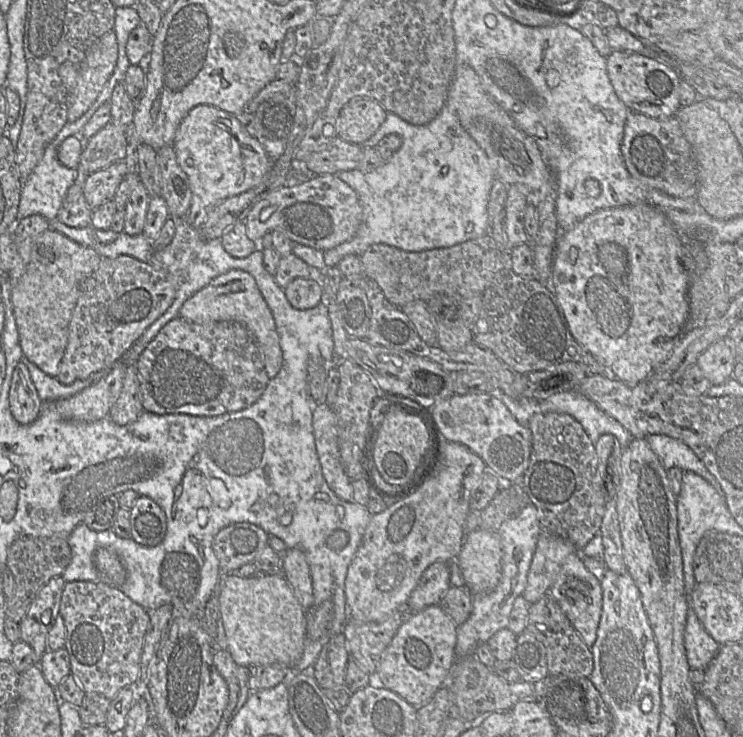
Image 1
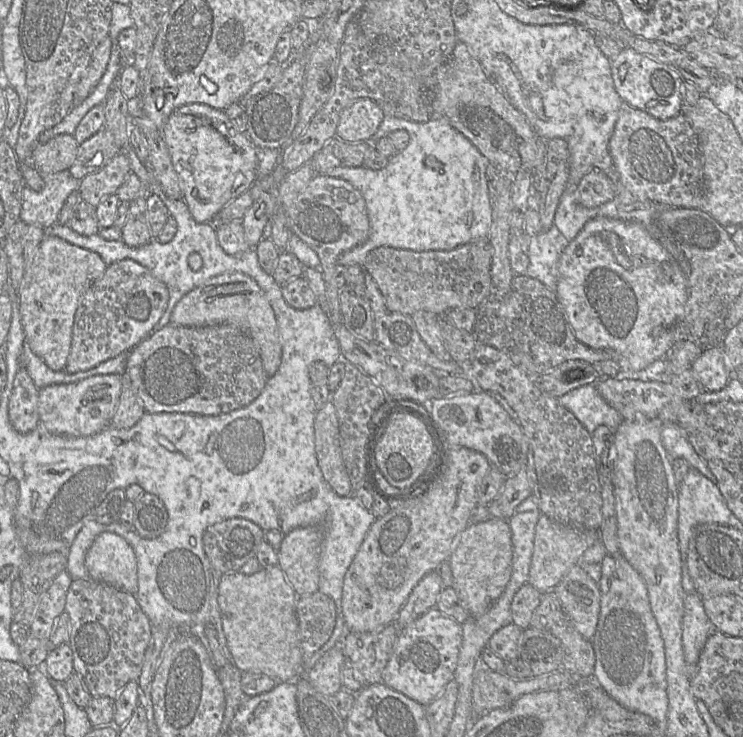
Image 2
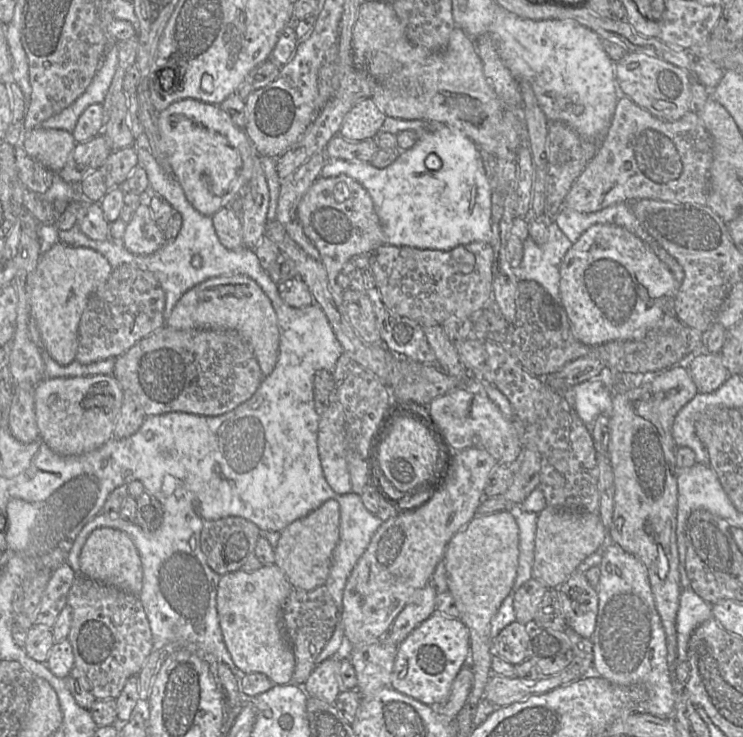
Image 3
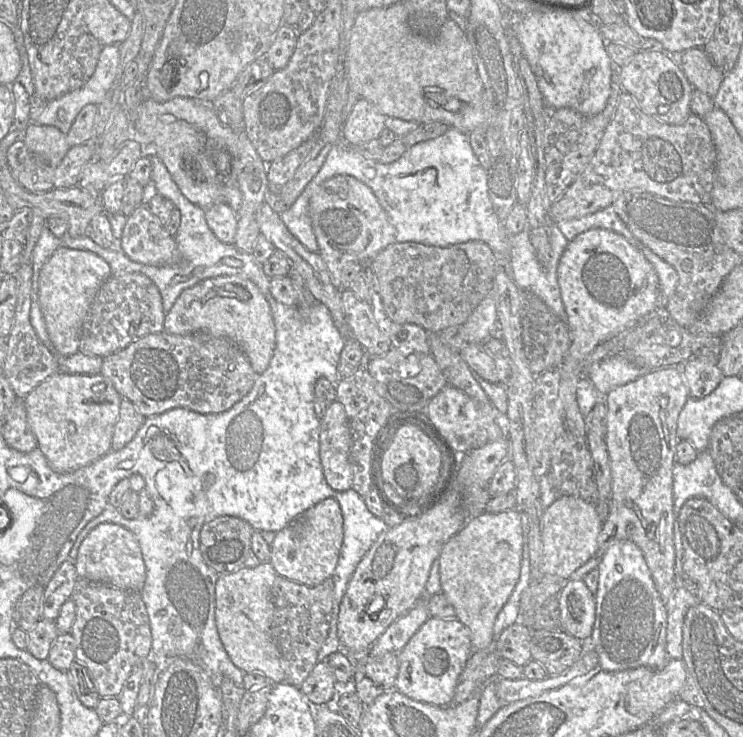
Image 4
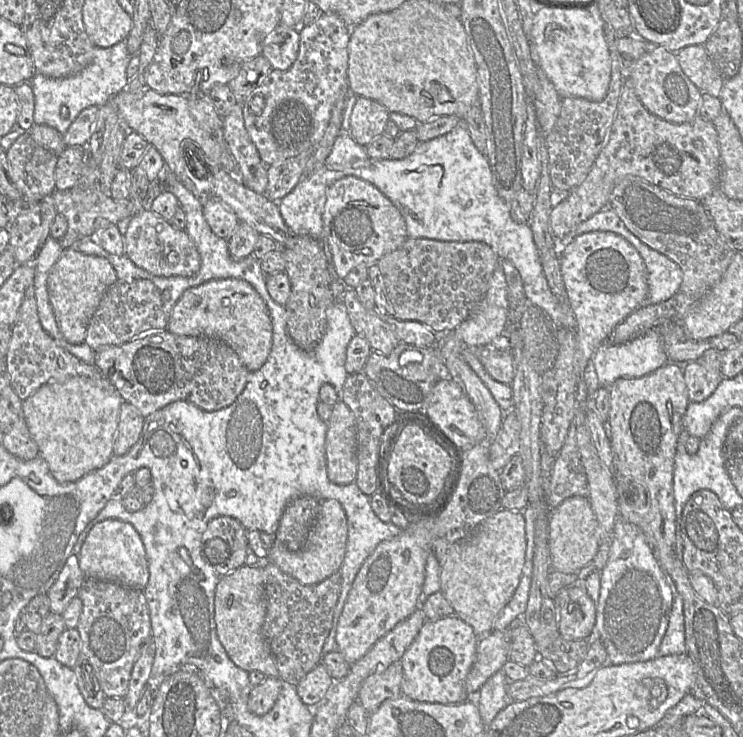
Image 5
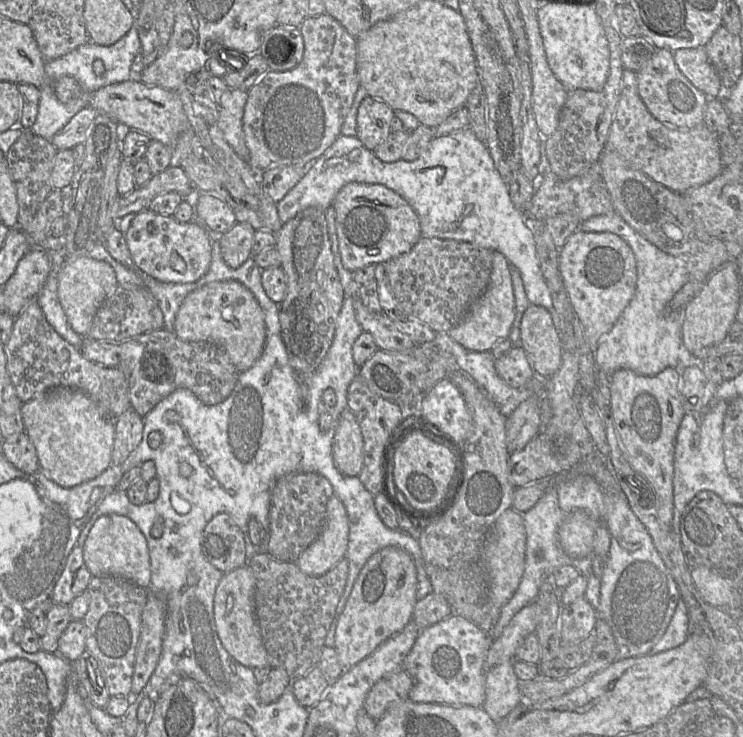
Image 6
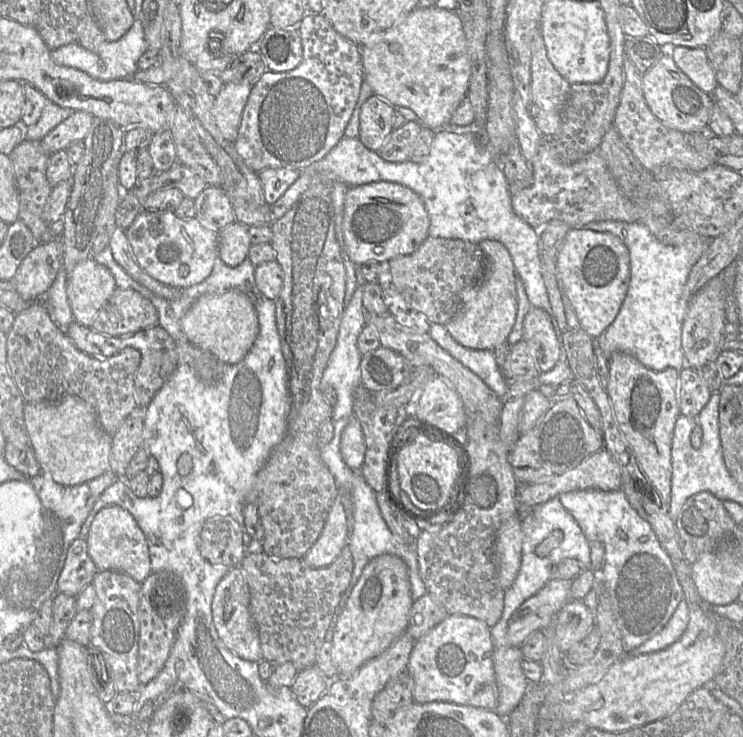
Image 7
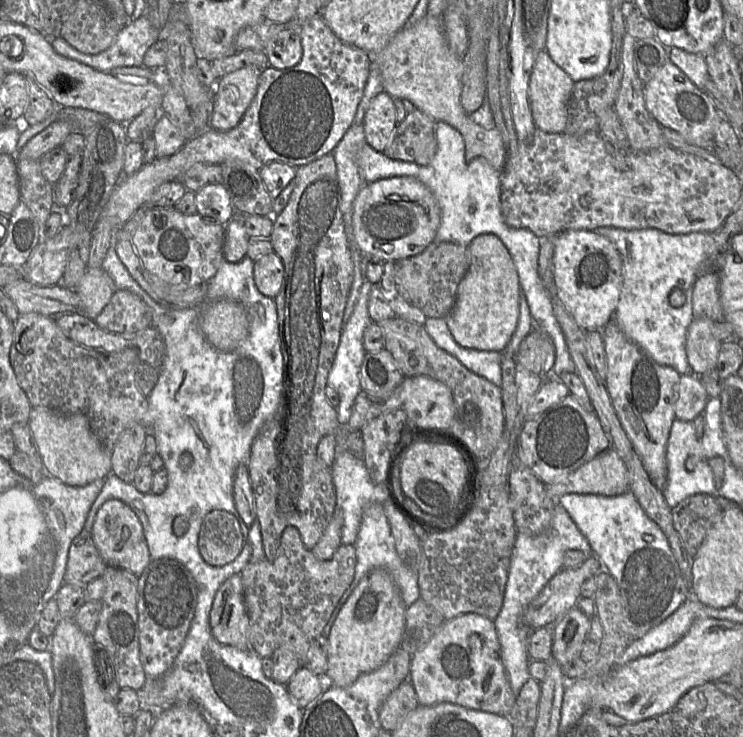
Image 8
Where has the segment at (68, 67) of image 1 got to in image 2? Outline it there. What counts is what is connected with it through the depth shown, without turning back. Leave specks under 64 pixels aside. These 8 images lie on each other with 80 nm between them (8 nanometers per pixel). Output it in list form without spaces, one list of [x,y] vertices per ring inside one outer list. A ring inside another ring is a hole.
[[[107,36],[95,49],[91,61],[83,73],[74,96],[74,106],[85,100],[99,84],[108,66],[112,40]]]

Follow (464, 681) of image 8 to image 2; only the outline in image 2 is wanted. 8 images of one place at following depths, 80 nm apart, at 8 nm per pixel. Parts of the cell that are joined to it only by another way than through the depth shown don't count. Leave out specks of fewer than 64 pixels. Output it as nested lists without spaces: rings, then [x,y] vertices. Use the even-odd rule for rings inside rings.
[[[436,607],[401,628],[391,657],[382,672],[382,683],[426,707],[454,679],[462,642],[462,626]]]

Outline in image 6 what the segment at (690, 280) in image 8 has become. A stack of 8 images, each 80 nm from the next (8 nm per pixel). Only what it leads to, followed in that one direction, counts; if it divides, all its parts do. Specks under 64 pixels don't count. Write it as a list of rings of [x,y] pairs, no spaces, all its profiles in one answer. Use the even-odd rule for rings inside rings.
[[[615,211],[597,215],[580,223],[584,232],[610,232],[622,238],[632,249],[637,266],[636,289],[612,329],[602,335],[596,345],[595,363],[598,369],[611,375],[619,369],[654,376],[668,367],[678,368],[684,346],[681,338],[683,311],[678,316],[664,317],[663,310],[688,281],[685,262],[663,252],[629,226]]]

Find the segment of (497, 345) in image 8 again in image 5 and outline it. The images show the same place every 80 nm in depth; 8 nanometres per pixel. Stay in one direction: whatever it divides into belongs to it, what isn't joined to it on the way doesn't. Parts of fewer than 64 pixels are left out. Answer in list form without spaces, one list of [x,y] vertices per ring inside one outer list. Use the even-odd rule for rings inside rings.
[[[498,265],[492,274],[485,296],[455,332],[466,347],[482,347],[507,332],[509,321],[508,286],[504,271]]]

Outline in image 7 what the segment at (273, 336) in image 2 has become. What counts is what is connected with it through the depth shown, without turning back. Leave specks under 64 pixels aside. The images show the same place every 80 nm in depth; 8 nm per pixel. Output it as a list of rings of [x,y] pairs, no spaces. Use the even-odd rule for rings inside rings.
[[[236,289],[199,297],[182,317],[180,327],[191,344],[210,352],[226,365],[241,362],[259,332],[258,317],[251,299]]]

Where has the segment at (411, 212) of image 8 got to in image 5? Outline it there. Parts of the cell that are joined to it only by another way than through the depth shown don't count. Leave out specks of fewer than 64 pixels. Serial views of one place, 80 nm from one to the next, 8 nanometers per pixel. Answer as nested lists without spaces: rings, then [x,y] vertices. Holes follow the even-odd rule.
[[[347,176],[335,181],[327,188],[326,202],[324,205],[324,211],[322,215],[322,240],[325,240],[329,246],[329,249],[332,254],[335,271],[337,273],[337,276],[341,280],[343,280],[354,267],[365,266],[368,268],[369,266],[376,264],[380,258],[401,247],[407,239],[408,239],[408,235],[406,230],[406,223],[403,216],[396,208],[396,206],[377,187],[375,187],[371,183],[356,178],[354,176]]]

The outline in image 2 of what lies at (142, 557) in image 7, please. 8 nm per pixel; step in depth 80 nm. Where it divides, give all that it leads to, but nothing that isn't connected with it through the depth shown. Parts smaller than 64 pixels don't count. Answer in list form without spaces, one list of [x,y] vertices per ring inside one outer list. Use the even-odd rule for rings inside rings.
[[[103,532],[85,555],[88,578],[135,595],[138,591],[137,561],[133,548],[120,535]]]

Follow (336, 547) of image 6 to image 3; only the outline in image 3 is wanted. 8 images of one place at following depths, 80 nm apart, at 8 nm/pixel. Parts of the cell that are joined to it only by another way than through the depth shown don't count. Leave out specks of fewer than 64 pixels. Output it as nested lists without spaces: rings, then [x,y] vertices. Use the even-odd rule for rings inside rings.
[[[330,499],[280,532],[279,541],[274,548],[274,564],[282,570],[293,588],[311,591],[325,585],[333,551],[339,541],[339,525],[339,503]]]

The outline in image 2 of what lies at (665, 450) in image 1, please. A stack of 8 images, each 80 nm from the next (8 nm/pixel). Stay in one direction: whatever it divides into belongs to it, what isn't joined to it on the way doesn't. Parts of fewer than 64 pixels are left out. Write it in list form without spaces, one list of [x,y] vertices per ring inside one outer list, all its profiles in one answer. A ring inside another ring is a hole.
[[[674,423],[663,425],[661,432],[661,442],[671,460],[683,458],[690,468],[698,470],[705,477],[716,483],[715,477],[709,470],[704,460],[695,452],[689,443],[685,432]]]

